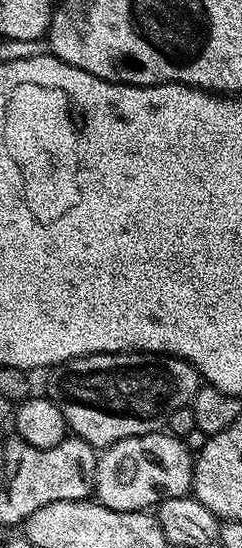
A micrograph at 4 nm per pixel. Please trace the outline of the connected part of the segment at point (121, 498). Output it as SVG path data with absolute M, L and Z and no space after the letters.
M165 430L124 438L99 455L93 495L105 508L117 512L145 512L191 491L194 456L182 438Z

